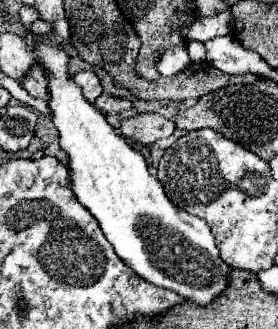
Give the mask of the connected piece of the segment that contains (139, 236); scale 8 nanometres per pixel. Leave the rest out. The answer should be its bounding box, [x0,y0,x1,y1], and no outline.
[31,36,229,306]

